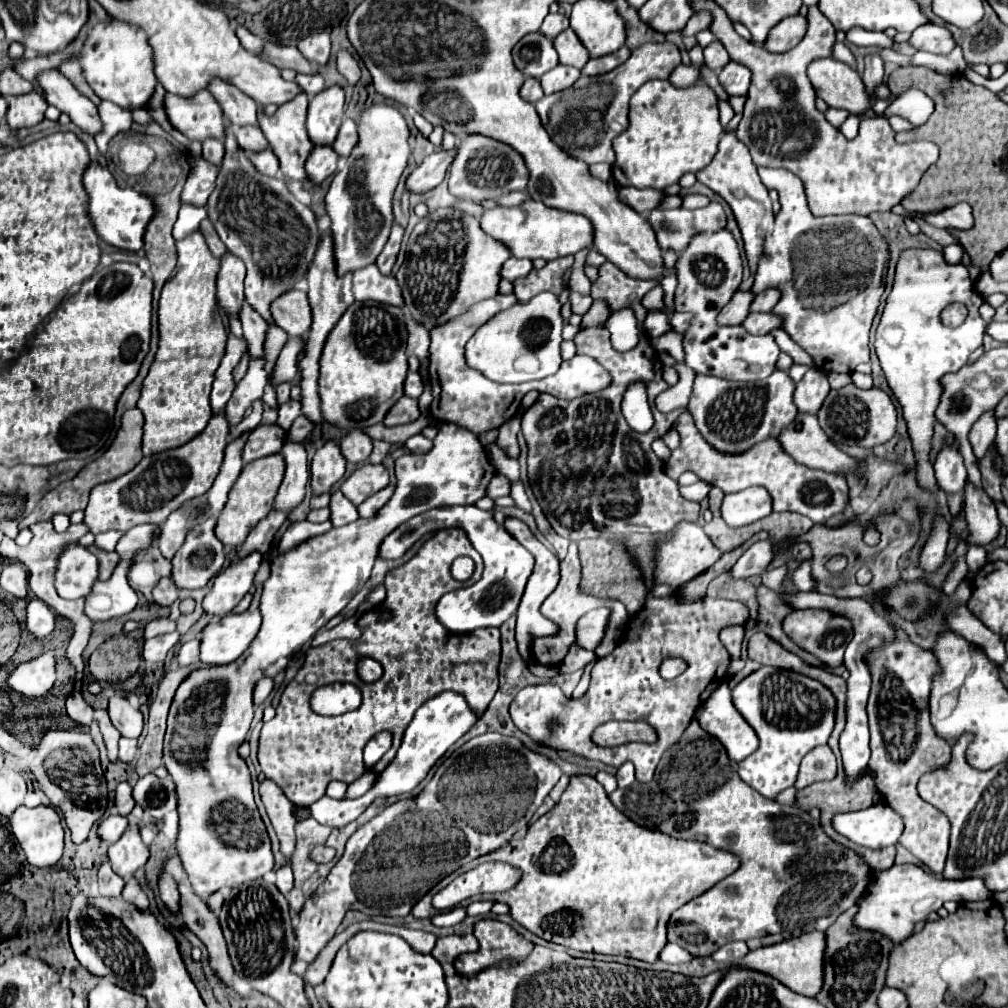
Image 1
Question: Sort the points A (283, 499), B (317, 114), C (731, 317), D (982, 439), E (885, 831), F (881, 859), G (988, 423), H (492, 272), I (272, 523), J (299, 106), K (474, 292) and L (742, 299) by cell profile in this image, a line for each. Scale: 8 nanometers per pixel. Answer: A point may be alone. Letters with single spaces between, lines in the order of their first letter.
A
B
C L
D G
E
F
H K
I
J

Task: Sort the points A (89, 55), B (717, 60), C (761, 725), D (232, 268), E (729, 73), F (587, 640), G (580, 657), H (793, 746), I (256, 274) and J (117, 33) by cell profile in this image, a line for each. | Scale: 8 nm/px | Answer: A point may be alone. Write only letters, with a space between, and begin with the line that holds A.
A J
B
C H
D
E
F
G
I

